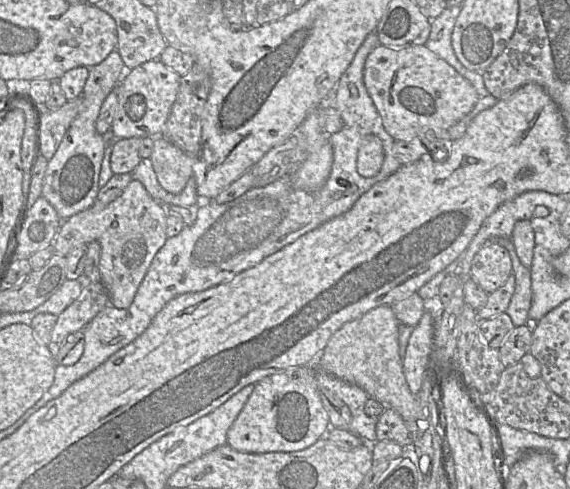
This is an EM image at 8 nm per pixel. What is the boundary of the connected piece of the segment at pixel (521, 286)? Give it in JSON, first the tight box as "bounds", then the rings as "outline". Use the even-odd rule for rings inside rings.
{"bounds":[495,239,532,327],"outline":[[[497,239],[495,242],[508,250],[512,261],[512,272],[516,278],[515,291],[506,313],[515,327],[531,324],[529,322],[529,310],[532,303],[531,270],[521,263],[515,246],[510,241]]]}

